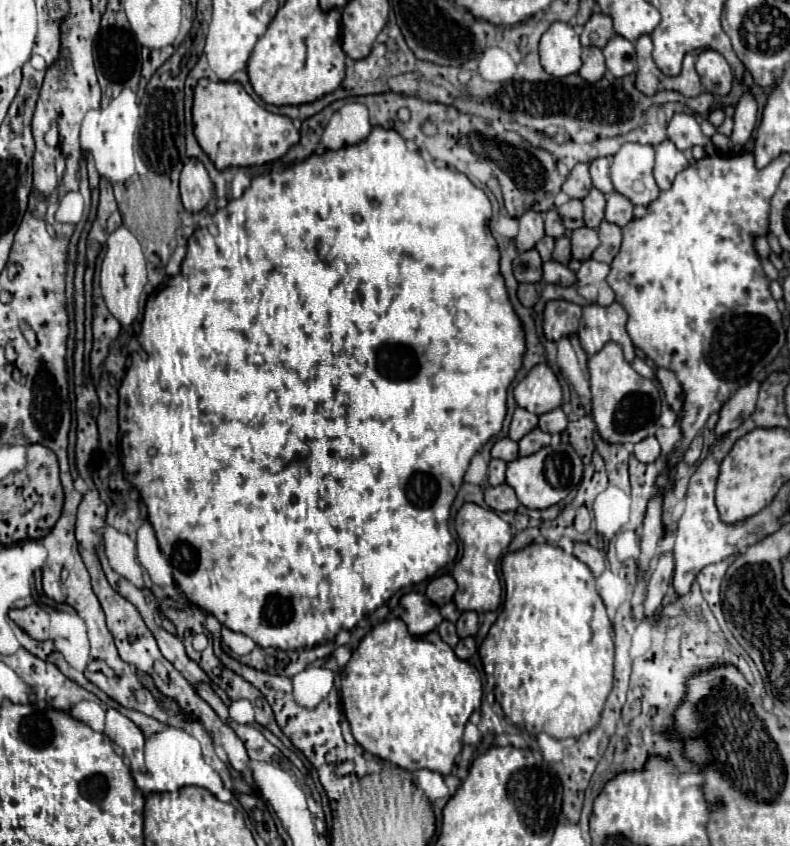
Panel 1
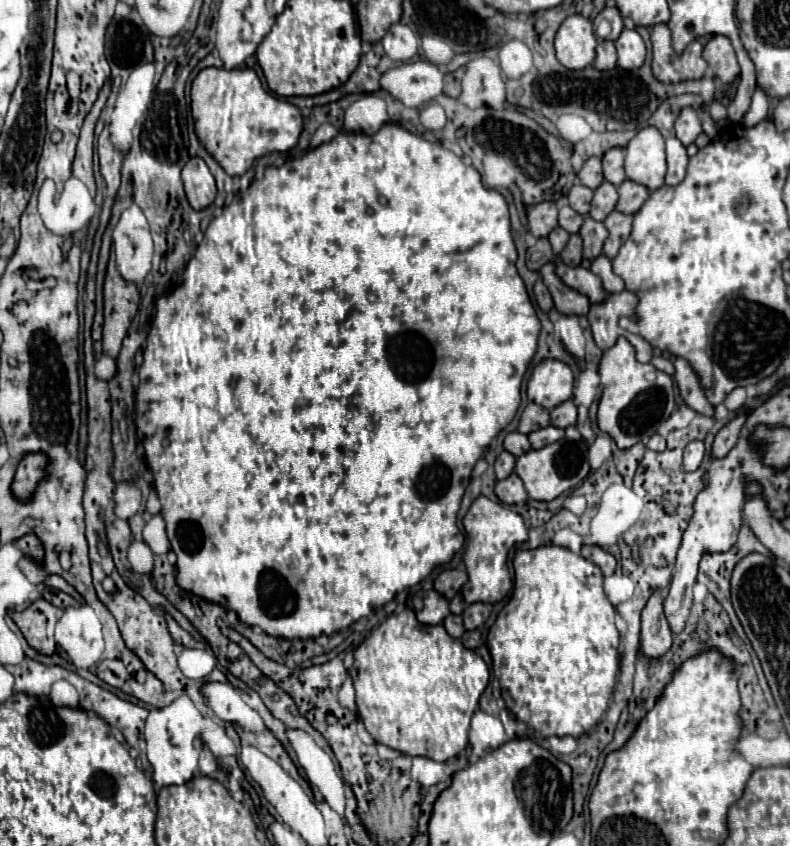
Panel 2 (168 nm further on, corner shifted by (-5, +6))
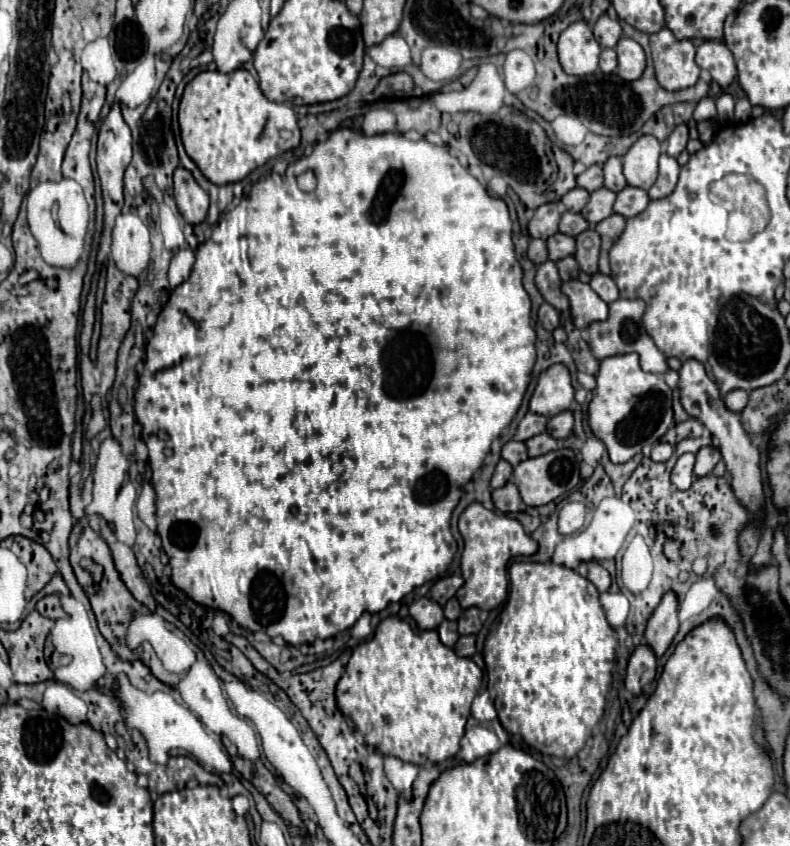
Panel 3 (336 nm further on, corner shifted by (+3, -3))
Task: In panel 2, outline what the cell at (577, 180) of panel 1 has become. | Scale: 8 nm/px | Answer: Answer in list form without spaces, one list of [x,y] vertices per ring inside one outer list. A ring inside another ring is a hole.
[[[590,157],[584,167],[580,169],[578,173],[578,181],[590,189],[596,189],[602,181],[604,181],[604,175],[602,175],[602,159],[600,157]]]

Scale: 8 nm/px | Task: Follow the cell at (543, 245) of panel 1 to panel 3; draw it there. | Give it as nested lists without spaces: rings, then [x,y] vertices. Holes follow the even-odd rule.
[[[560,232],[554,234],[552,238],[548,238],[546,244],[548,244],[548,258],[552,262],[556,262],[556,260],[560,260],[564,256],[570,256],[576,250],[574,238],[572,236],[566,236],[566,234],[560,234]]]

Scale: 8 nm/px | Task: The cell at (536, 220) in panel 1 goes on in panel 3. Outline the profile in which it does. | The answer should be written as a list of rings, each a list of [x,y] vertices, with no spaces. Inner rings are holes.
[[[544,204],[534,210],[532,220],[528,222],[528,234],[532,238],[546,240],[558,232],[558,220],[560,220],[558,204]]]

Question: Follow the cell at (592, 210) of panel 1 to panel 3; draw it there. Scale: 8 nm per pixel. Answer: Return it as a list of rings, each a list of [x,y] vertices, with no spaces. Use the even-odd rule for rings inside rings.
[[[600,188],[596,192],[590,194],[588,204],[584,206],[584,210],[580,212],[592,226],[602,222],[604,218],[608,218],[612,214],[612,204],[616,200],[616,194],[608,188]]]

